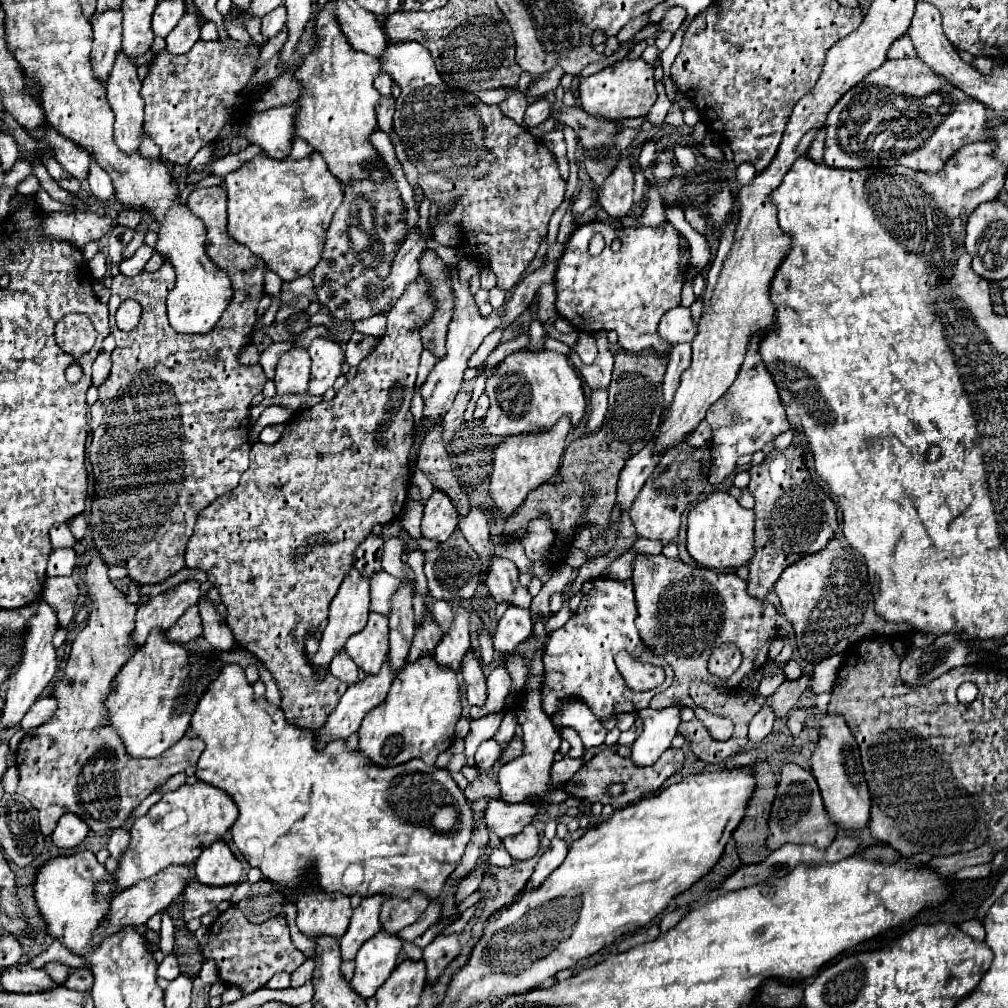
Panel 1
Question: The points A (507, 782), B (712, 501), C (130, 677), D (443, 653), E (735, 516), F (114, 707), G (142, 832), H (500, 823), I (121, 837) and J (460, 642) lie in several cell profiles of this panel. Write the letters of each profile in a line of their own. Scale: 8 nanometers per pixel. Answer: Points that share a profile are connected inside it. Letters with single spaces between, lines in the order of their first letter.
A
B E
C F
D J
G
H
I

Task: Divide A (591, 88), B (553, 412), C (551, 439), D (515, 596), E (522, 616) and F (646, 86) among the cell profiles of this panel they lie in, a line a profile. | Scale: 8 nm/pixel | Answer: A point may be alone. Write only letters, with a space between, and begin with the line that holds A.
A F
B
C
D
E

